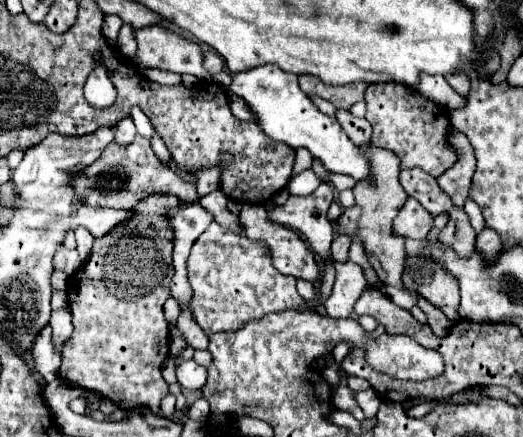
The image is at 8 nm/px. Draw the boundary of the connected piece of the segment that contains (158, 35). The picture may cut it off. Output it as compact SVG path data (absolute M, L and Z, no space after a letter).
M147 26L135 32L137 38L137 54L133 58L133 64L137 70L145 70L145 68L163 68L163 70L177 70L179 74L193 74L203 82L211 80L211 74L203 68L203 52L199 48L199 44L171 32L165 30L161 26Z

